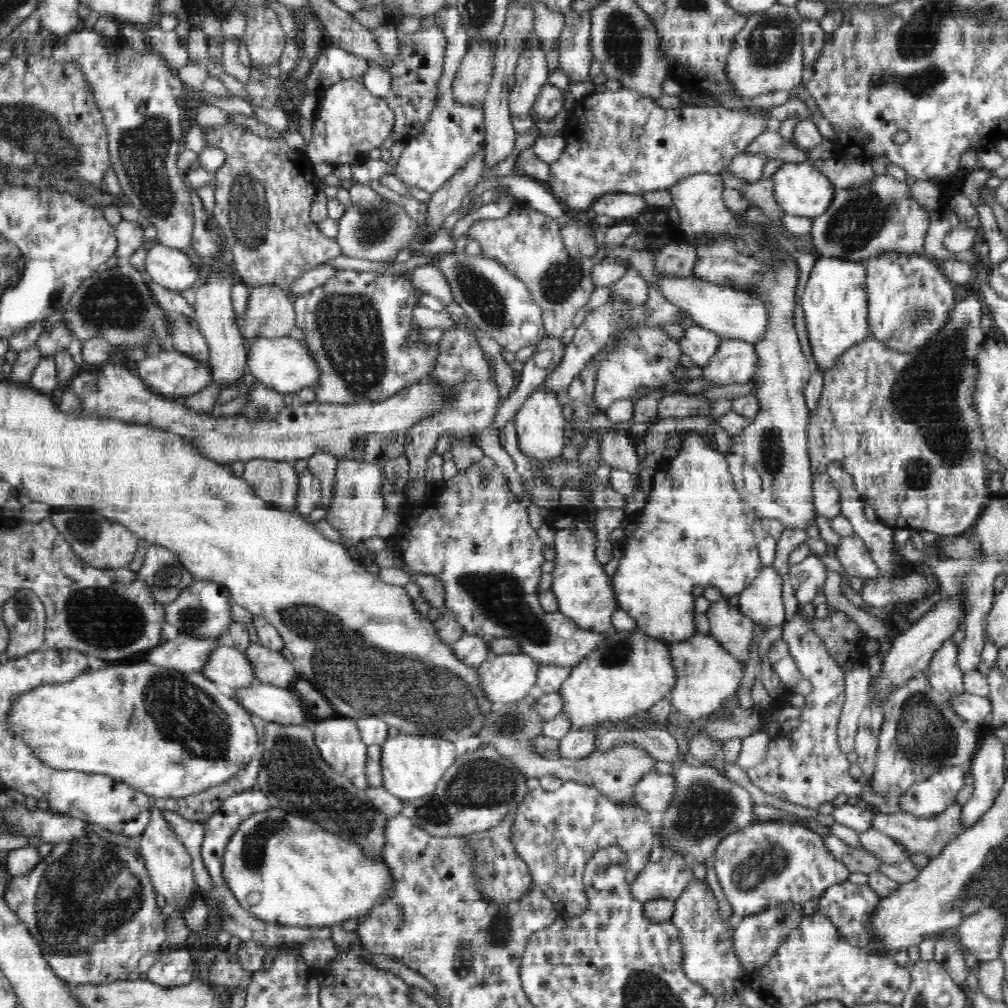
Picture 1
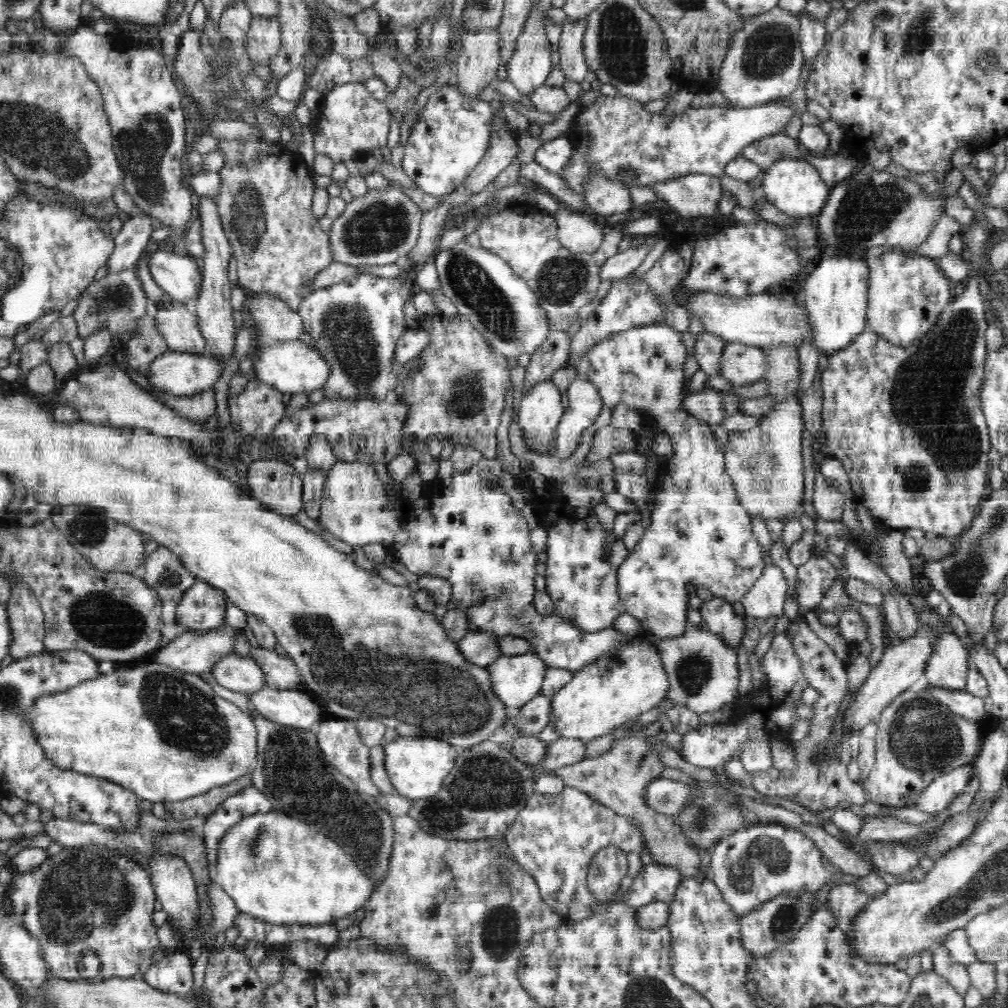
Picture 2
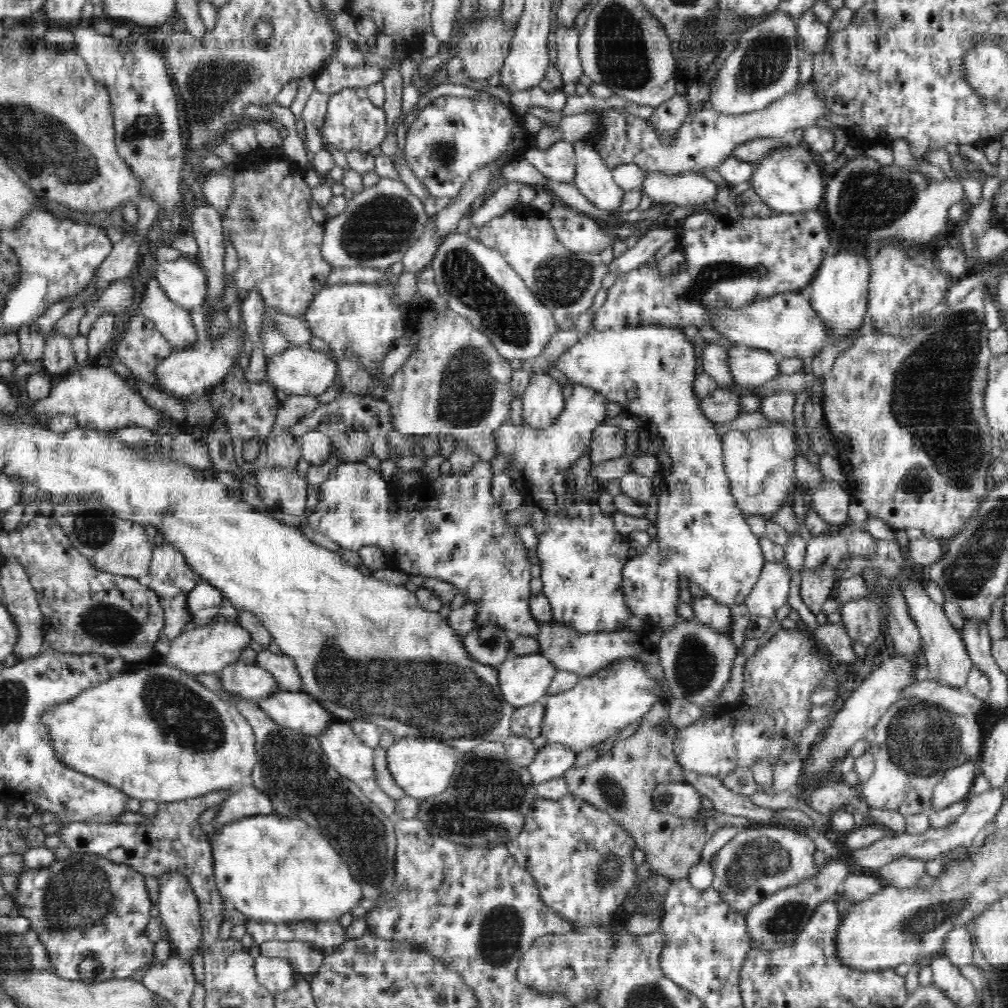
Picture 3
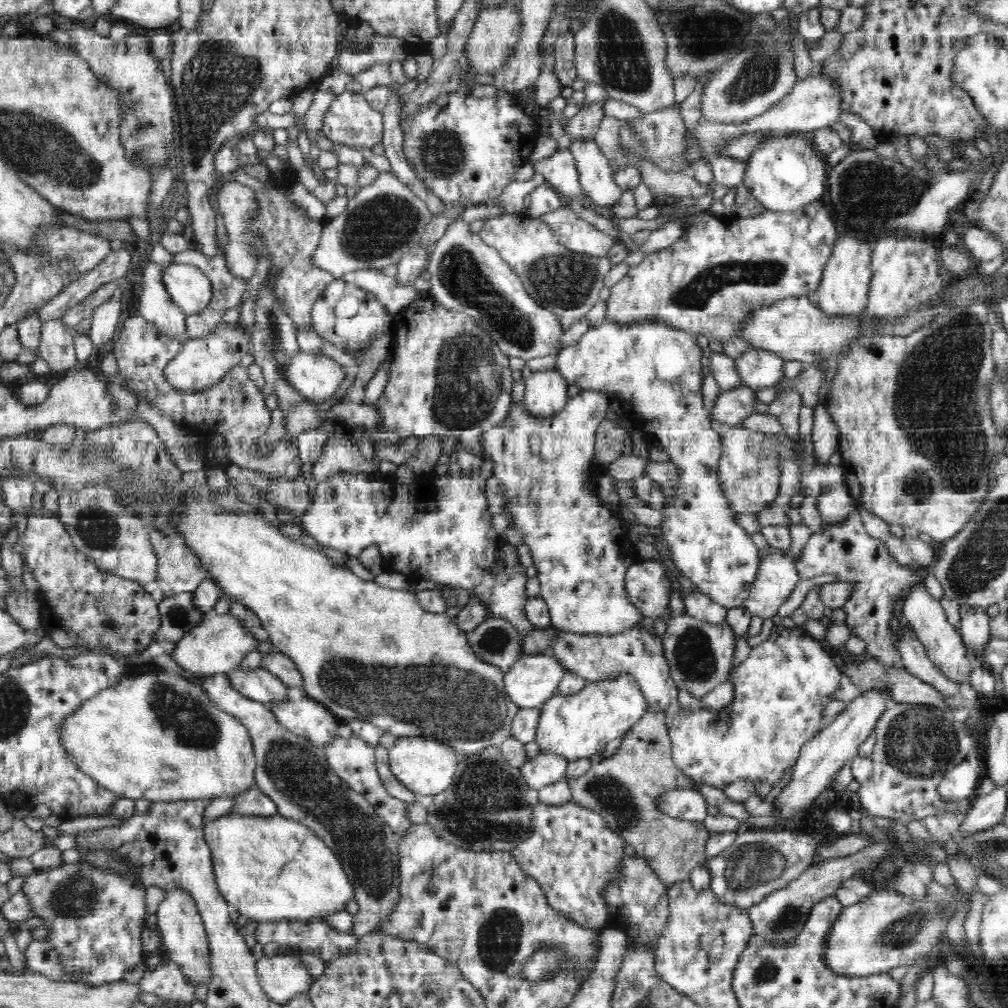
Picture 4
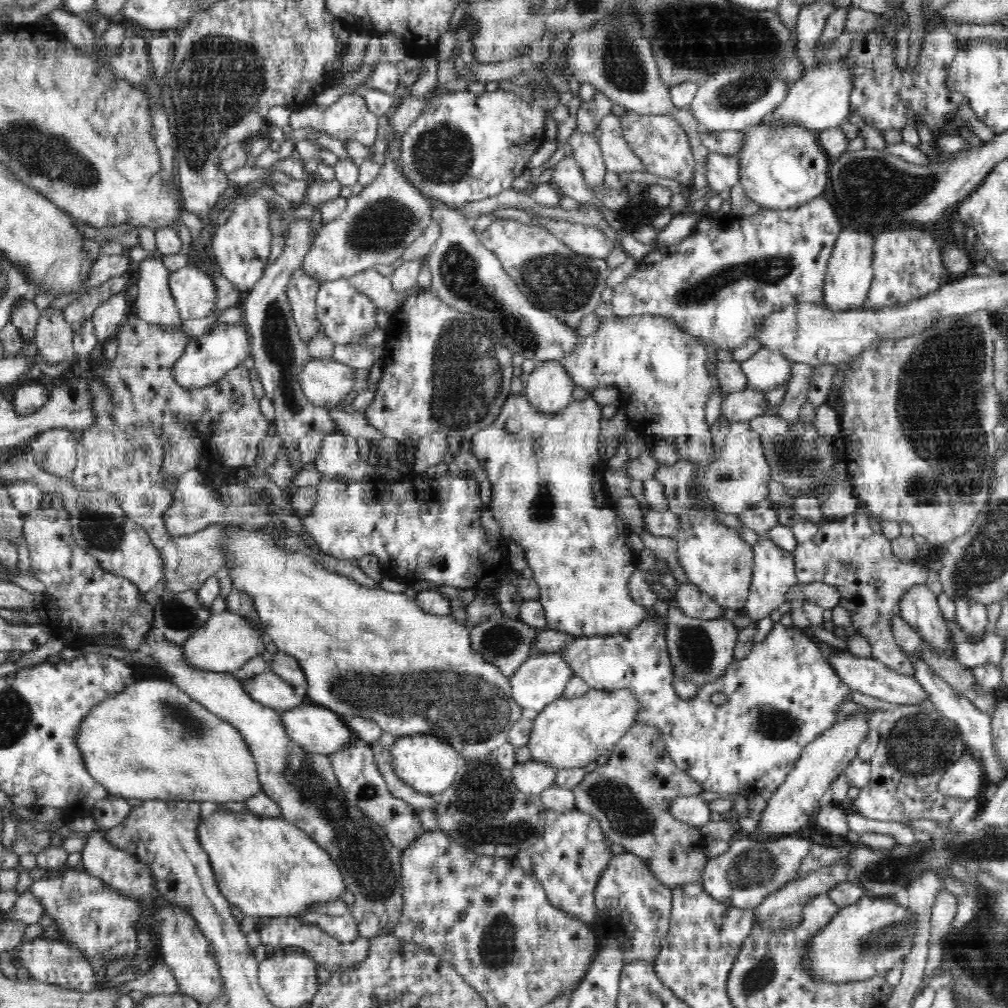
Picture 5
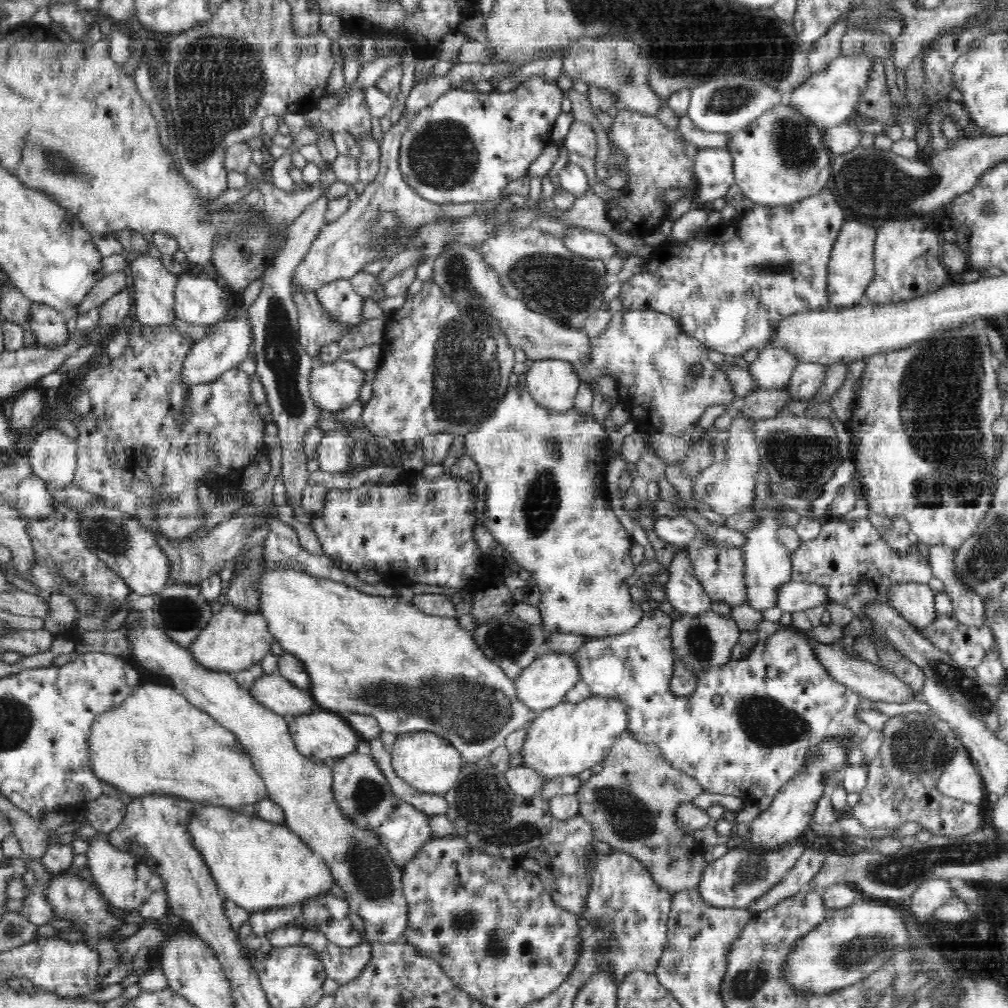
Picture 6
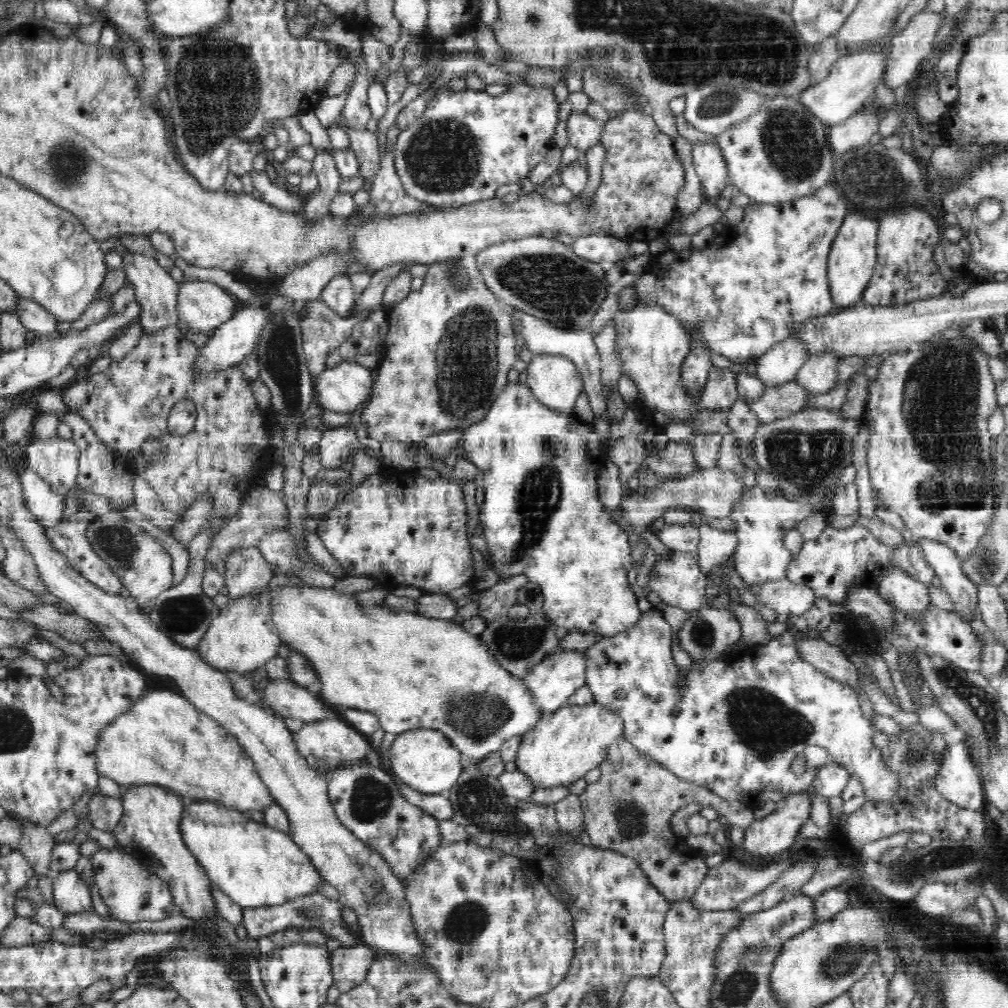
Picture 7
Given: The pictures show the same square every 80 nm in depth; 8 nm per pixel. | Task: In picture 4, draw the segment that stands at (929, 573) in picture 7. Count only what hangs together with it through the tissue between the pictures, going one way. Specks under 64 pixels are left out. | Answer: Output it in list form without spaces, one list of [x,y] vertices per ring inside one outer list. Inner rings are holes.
[[[858,511],[851,512],[844,522],[825,524],[819,533],[813,533],[795,566],[801,580],[830,574],[836,580],[852,582],[854,594],[843,605],[846,622],[852,635],[866,643],[866,650],[876,657],[886,669],[904,669],[902,655],[898,651],[897,636],[892,636],[892,621],[906,592],[920,583],[915,568],[900,565],[888,551],[887,545],[870,537]]]

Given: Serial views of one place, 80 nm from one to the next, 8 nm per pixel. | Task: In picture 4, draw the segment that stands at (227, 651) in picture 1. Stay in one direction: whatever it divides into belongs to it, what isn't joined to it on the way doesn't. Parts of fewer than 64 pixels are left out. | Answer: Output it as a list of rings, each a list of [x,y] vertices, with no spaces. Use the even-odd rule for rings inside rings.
[[[238,669],[228,672],[230,683],[242,696],[270,704],[288,700],[288,687],[266,669],[244,672]]]

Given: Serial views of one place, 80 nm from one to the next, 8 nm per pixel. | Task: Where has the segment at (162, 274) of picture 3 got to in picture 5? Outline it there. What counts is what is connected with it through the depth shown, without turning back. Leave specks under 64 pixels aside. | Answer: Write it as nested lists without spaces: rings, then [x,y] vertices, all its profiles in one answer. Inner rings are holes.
[[[194,263],[171,272],[170,291],[182,321],[208,318],[218,304],[213,279]]]

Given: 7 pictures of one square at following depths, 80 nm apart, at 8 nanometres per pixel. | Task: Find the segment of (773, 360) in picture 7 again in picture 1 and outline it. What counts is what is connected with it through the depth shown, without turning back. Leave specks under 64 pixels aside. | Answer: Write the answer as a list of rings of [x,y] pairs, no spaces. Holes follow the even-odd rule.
[[[738,338],[722,339],[718,350],[716,350],[716,354],[708,362],[708,366],[702,366],[703,376],[701,378],[714,382],[715,386],[732,383],[746,384],[750,383],[750,380],[754,378],[756,370],[758,370],[758,355],[756,355],[752,343]]]

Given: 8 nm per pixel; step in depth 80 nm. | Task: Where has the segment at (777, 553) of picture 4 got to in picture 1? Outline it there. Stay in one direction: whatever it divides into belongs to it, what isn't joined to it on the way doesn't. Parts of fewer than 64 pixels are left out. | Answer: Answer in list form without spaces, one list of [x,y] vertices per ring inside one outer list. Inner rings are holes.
[[[773,566],[763,567],[760,575],[739,596],[738,608],[756,624],[783,626],[786,613],[783,604],[783,580]]]

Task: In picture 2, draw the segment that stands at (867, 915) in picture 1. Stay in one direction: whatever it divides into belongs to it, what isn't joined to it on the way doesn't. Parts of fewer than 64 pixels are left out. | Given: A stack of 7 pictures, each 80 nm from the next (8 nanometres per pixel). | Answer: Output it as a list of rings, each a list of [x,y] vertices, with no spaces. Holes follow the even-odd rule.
[[[846,883],[833,884],[830,892],[826,894],[826,905],[832,909],[836,923],[844,931],[851,933],[855,916],[868,904],[872,896],[866,896],[855,885]]]

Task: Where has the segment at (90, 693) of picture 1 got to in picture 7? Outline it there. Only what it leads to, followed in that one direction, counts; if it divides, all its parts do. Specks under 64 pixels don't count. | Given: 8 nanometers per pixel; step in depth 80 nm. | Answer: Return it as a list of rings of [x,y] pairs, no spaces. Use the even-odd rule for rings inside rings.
[[[149,688],[146,694],[110,726],[106,726],[96,744],[96,770],[100,776],[107,776],[121,787],[151,784],[174,791],[188,801],[212,802],[242,813],[257,810],[264,813],[275,803],[268,787],[247,755],[238,739],[220,723],[192,705],[186,697],[175,692]]]

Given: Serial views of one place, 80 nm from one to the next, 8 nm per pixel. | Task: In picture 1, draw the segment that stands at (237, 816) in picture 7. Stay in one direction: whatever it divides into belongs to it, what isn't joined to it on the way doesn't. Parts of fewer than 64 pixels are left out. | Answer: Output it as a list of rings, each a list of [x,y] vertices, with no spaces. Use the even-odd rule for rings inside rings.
[[[278,808],[258,812],[243,820],[227,842],[222,859],[222,878],[238,904],[256,918],[277,925],[295,927],[330,927],[354,917],[363,918],[390,892],[389,868],[381,858],[365,858],[361,844],[345,840],[316,824],[286,814]]]

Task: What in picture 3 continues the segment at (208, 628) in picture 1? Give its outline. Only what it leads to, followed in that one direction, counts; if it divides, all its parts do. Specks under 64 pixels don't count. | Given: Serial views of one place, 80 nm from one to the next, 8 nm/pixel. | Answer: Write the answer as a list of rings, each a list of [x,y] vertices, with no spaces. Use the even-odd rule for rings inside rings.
[[[200,580],[196,587],[188,593],[187,610],[196,626],[206,626],[220,615],[218,613],[223,599],[222,592],[208,581]]]

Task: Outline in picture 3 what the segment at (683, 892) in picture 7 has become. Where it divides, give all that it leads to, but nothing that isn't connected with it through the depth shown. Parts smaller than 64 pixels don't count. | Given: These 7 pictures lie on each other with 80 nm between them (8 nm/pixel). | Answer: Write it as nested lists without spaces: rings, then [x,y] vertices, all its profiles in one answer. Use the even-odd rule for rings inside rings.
[[[664,701],[653,704],[653,707],[646,712],[646,715],[640,721],[639,728],[634,734],[624,740],[616,741],[611,750],[585,767],[572,766],[563,777],[566,779],[571,794],[582,797],[582,800],[585,800],[588,804],[610,814],[610,818],[618,826],[629,832],[637,848],[646,854],[645,862],[652,871],[657,871],[658,876],[665,876],[675,881],[686,878],[690,868],[701,862],[701,852],[710,837],[710,833],[702,821],[657,812],[653,806],[652,792],[658,784],[685,782],[684,769],[676,762],[673,753],[673,739],[666,735],[666,724],[657,724],[656,721],[659,717],[668,716],[669,710],[670,704]]]

